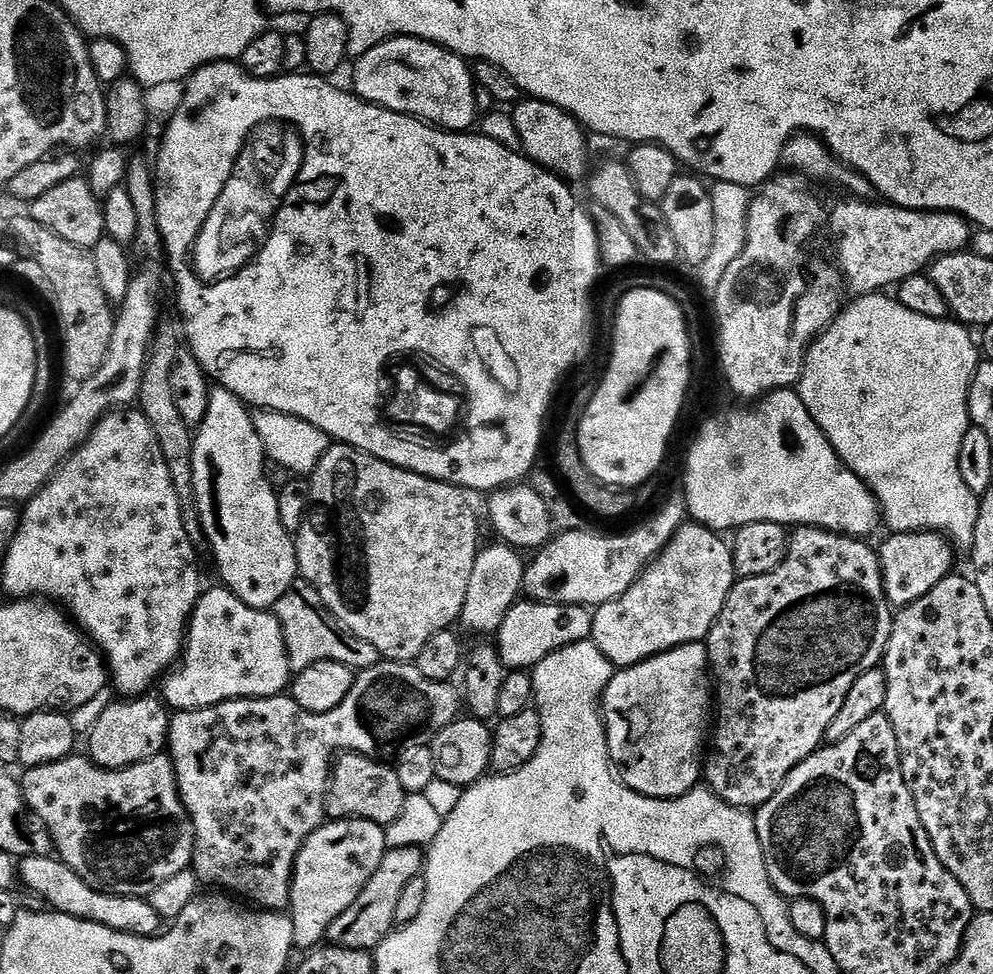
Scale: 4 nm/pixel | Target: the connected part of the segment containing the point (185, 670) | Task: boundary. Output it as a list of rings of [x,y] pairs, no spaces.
[[[223,586],[203,593],[196,602],[188,630],[184,650],[178,663],[163,677],[162,700],[176,712],[193,712],[195,708],[209,708],[223,700],[241,700],[251,696],[279,696],[289,687],[290,669],[288,651],[282,634],[282,626],[271,611],[251,608]]]

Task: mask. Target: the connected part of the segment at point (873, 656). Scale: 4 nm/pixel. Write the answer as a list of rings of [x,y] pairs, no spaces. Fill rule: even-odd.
[[[797,527],[788,537],[788,552],[783,562],[774,571],[754,578],[737,579],[726,598],[726,606],[722,606],[722,614],[718,614],[714,626],[708,631],[706,641],[710,680],[714,685],[714,739],[704,761],[704,779],[717,799],[724,800],[732,808],[758,810],[767,800],[776,796],[778,786],[782,786],[790,770],[794,770],[794,766],[801,764],[808,756],[813,756],[816,749],[825,743],[830,722],[834,722],[834,714],[842,710],[842,702],[846,702],[850,686],[854,686],[854,682],[858,682],[866,670],[881,667],[884,652],[888,649],[893,619],[893,609],[884,597],[884,580],[880,574],[877,549],[861,539],[839,532],[827,532],[824,528]]]

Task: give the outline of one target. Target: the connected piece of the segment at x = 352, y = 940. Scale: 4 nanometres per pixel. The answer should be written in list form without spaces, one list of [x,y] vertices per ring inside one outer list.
[[[389,847],[378,870],[370,878],[370,882],[366,882],[358,898],[354,898],[354,902],[350,902],[350,906],[346,906],[346,910],[342,910],[338,918],[334,918],[326,933],[327,943],[361,954],[367,953],[367,948],[368,951],[375,950],[388,937],[388,933],[393,931],[396,924],[395,911],[402,890],[412,878],[423,873],[425,863],[425,853],[419,847]]]

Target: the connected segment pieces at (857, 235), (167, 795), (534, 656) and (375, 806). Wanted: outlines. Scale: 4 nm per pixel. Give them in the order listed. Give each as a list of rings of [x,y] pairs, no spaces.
[[[844,200],[828,216],[828,228],[836,243],[836,256],[844,271],[844,280],[852,294],[876,294],[888,287],[897,286],[911,276],[921,274],[932,261],[969,247],[970,225],[955,212],[917,212],[913,208],[898,208],[895,204],[862,204],[858,200]]]
[[[73,754],[64,760],[56,760],[53,764],[39,764],[37,768],[27,769],[22,776],[22,787],[24,789],[24,800],[29,810],[38,814],[46,826],[46,830],[52,839],[52,847],[55,855],[86,882],[94,890],[102,890],[106,894],[122,894],[123,896],[142,896],[147,898],[166,878],[174,878],[174,874],[182,874],[189,871],[192,866],[192,823],[188,817],[188,811],[180,803],[180,792],[176,788],[176,775],[174,774],[172,761],[167,755],[161,754],[138,762],[129,768],[100,768],[92,763],[87,755]]]
[[[531,600],[517,601],[506,614],[496,633],[496,649],[505,669],[533,669],[544,657],[574,643],[589,639],[593,613],[583,606],[545,604]]]
[[[355,754],[341,755],[339,759],[335,761],[334,767],[331,769],[330,772],[330,779],[328,782],[328,792],[326,793],[326,795],[324,795],[325,813],[327,813],[327,815],[331,817],[332,820],[369,820],[370,822],[374,822],[375,824],[379,824],[381,826],[389,826],[393,824],[395,820],[399,818],[399,816],[402,814],[406,793],[404,792],[402,784],[399,781],[395,767],[389,766],[389,768],[387,768],[387,766],[384,764],[387,763],[381,762],[379,759],[370,756],[357,756]]]

